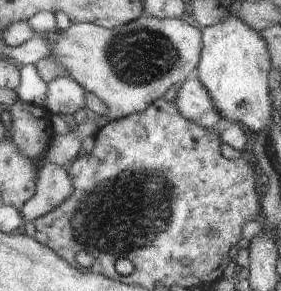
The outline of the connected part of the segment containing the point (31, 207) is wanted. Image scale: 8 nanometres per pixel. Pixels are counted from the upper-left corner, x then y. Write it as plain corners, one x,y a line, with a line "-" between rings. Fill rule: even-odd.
52,162
45,163
37,177
35,196
20,210
24,220
34,222
46,215
71,197
73,191
73,181
66,169

